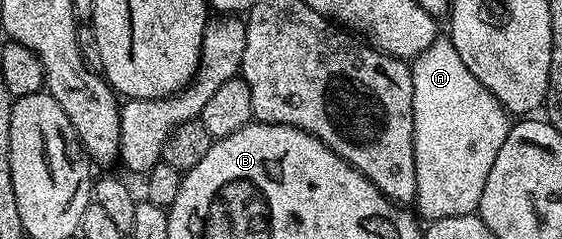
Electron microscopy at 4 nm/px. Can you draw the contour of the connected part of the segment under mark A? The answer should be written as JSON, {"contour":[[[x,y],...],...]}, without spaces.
{"contour":[[[436,37],[435,42],[429,44],[429,48],[425,48],[425,52],[421,52],[413,59],[410,68],[411,79],[413,80],[413,132],[415,133],[415,175],[417,176],[417,192],[414,205],[419,206],[420,211],[418,210],[418,213],[424,219],[427,217],[427,220],[431,222],[436,222],[442,218],[474,214],[479,209],[481,192],[485,192],[485,180],[489,180],[493,160],[497,160],[497,152],[501,152],[501,144],[505,144],[505,136],[511,131],[512,119],[493,96],[493,92],[489,92],[489,88],[485,88],[485,84],[481,84],[481,80],[477,80],[477,76],[473,76],[473,72],[469,72],[469,68],[465,68],[465,63],[461,61],[461,56],[457,56],[457,48],[453,48],[450,37]]]}

